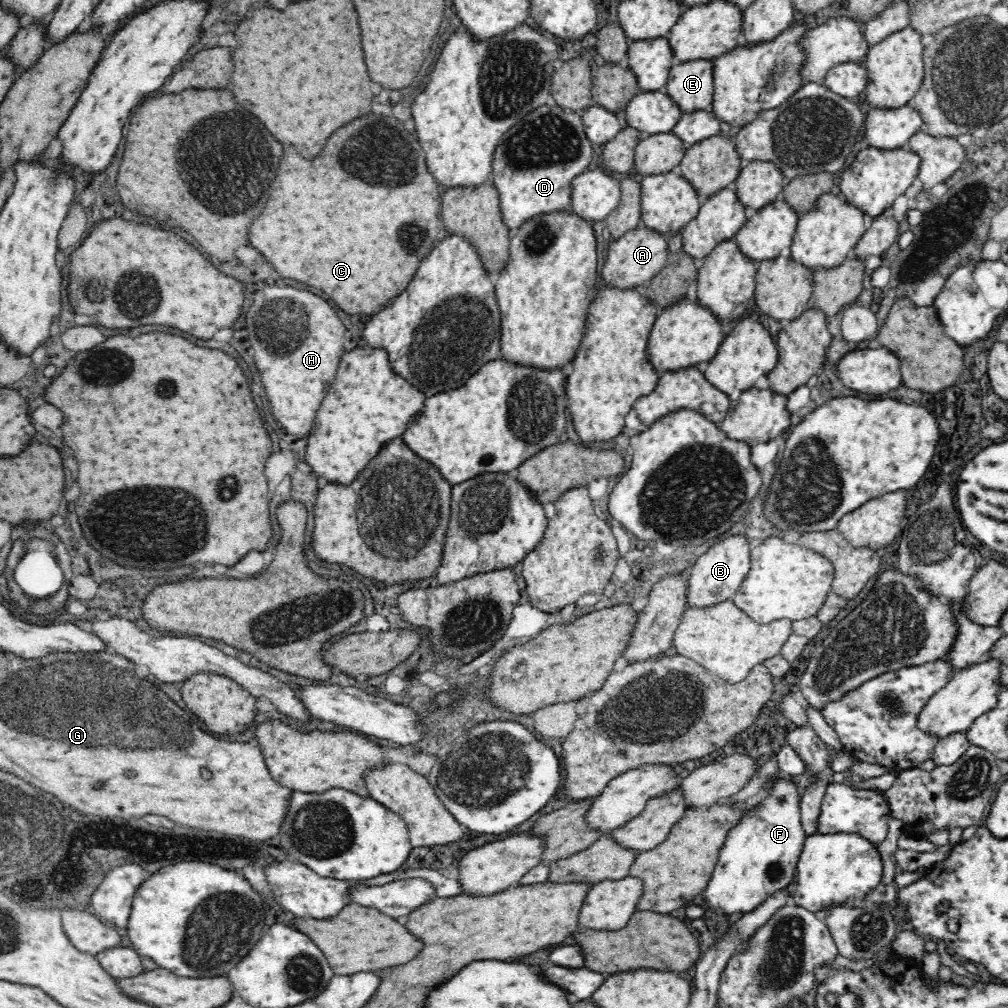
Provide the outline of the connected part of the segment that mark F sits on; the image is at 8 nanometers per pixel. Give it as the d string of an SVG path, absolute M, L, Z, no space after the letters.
M779 774L765 787L768 788L766 798L750 808L743 808L740 818L729 830L720 860L705 888L704 897L709 908L718 915L734 916L737 912L754 910L767 898L784 891L797 875L797 866L808 838L801 819L800 786L795 780Z

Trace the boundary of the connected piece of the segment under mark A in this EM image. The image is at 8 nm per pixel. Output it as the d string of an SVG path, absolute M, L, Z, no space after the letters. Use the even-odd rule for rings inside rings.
M640 224L634 226L609 245L608 257L603 266L606 283L616 286L638 286L647 283L669 259L667 234L654 226Z

